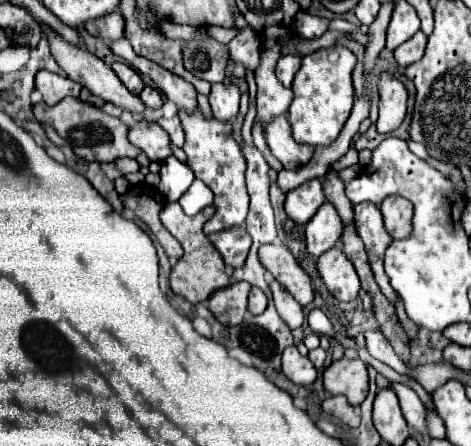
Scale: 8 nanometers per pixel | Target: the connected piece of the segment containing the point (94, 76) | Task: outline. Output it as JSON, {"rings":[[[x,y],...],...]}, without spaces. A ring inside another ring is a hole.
{"rings":[[[49,33],[47,35],[47,41],[49,41],[49,47],[51,47],[51,53],[57,61],[57,65],[73,79],[73,81],[79,81],[81,85],[85,85],[93,95],[97,97],[103,97],[105,101],[109,103],[115,103],[117,107],[121,107],[123,111],[131,111],[131,113],[143,113],[145,105],[141,103],[141,99],[133,93],[129,93],[129,89],[125,89],[125,85],[121,85],[121,81],[117,81],[117,75],[113,73],[113,69],[103,63],[97,55],[89,53],[87,49],[81,49],[77,45],[71,45],[71,43],[65,43],[65,39],[61,39],[57,33]]]}

